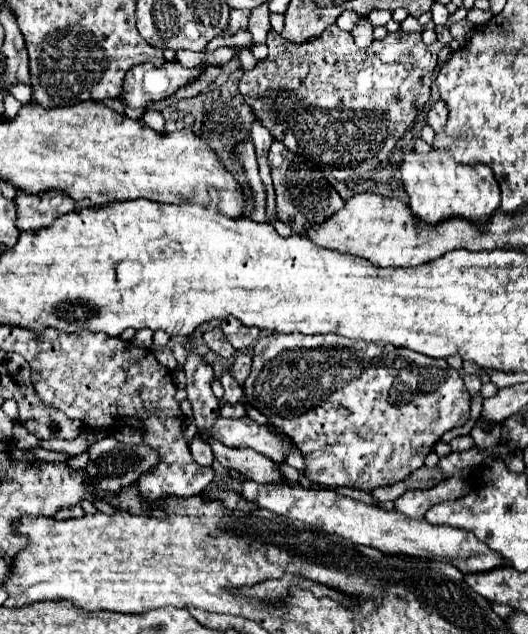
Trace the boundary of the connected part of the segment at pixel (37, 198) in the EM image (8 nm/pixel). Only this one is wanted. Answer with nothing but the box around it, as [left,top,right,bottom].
[17,190,73,230]

